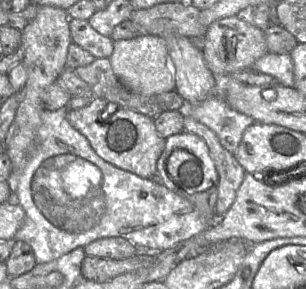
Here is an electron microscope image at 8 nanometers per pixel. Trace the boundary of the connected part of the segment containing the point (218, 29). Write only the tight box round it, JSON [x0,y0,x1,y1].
[202,16,268,76]

